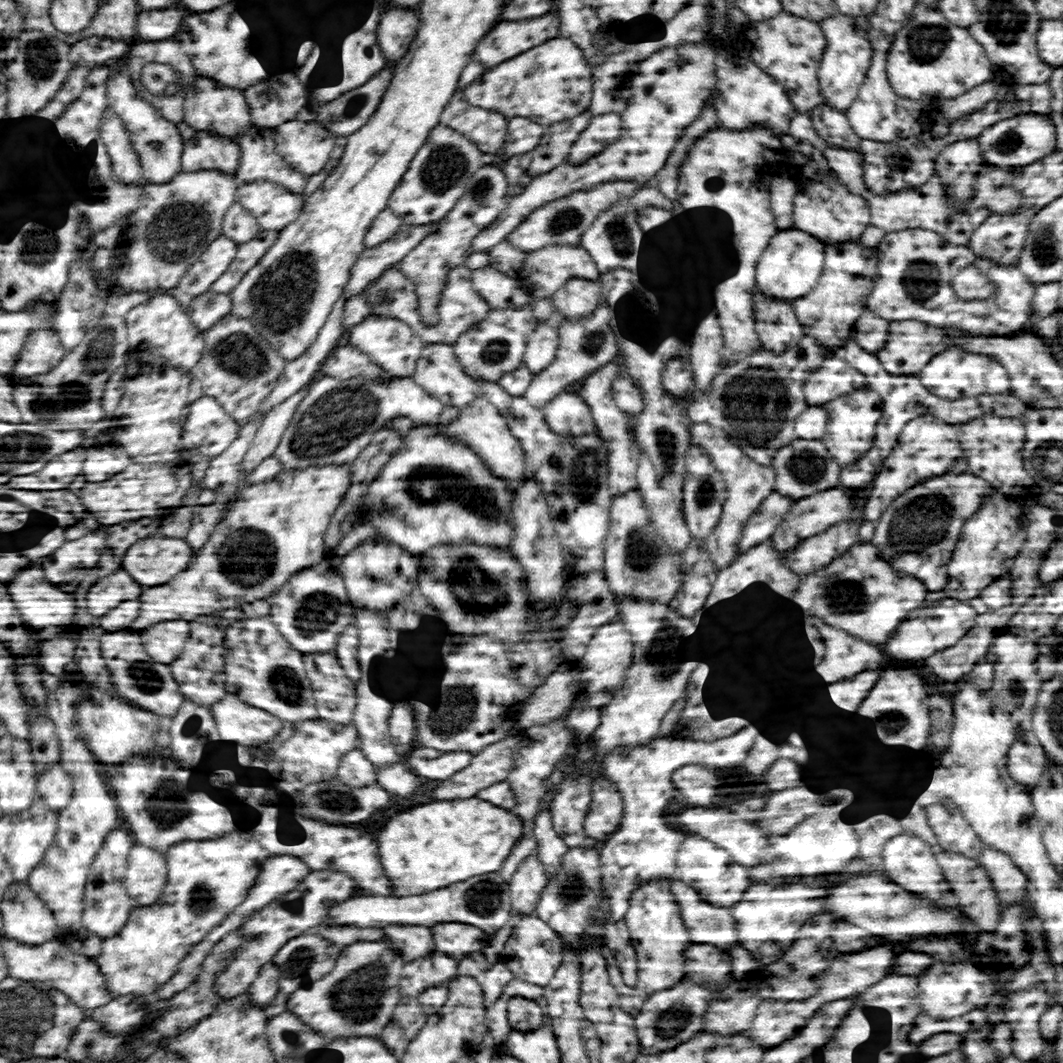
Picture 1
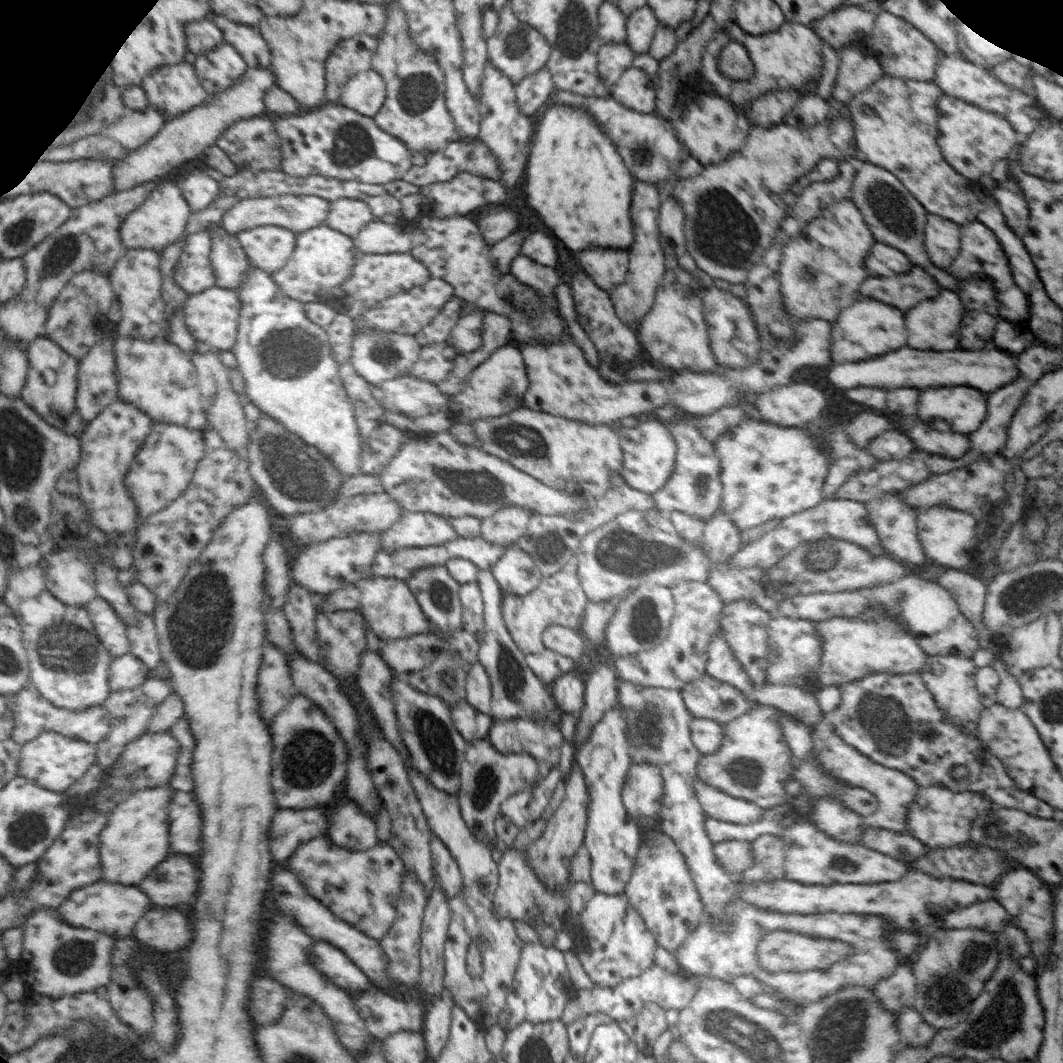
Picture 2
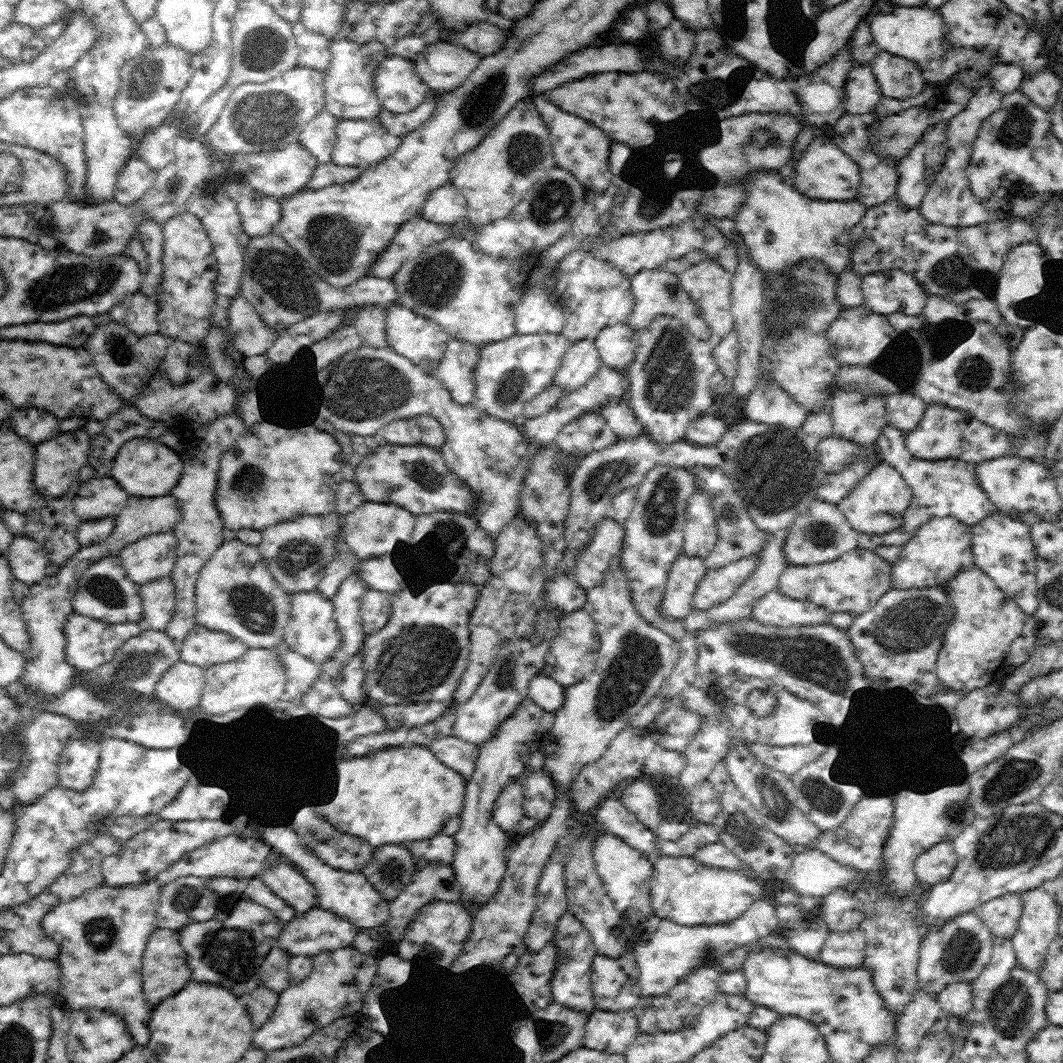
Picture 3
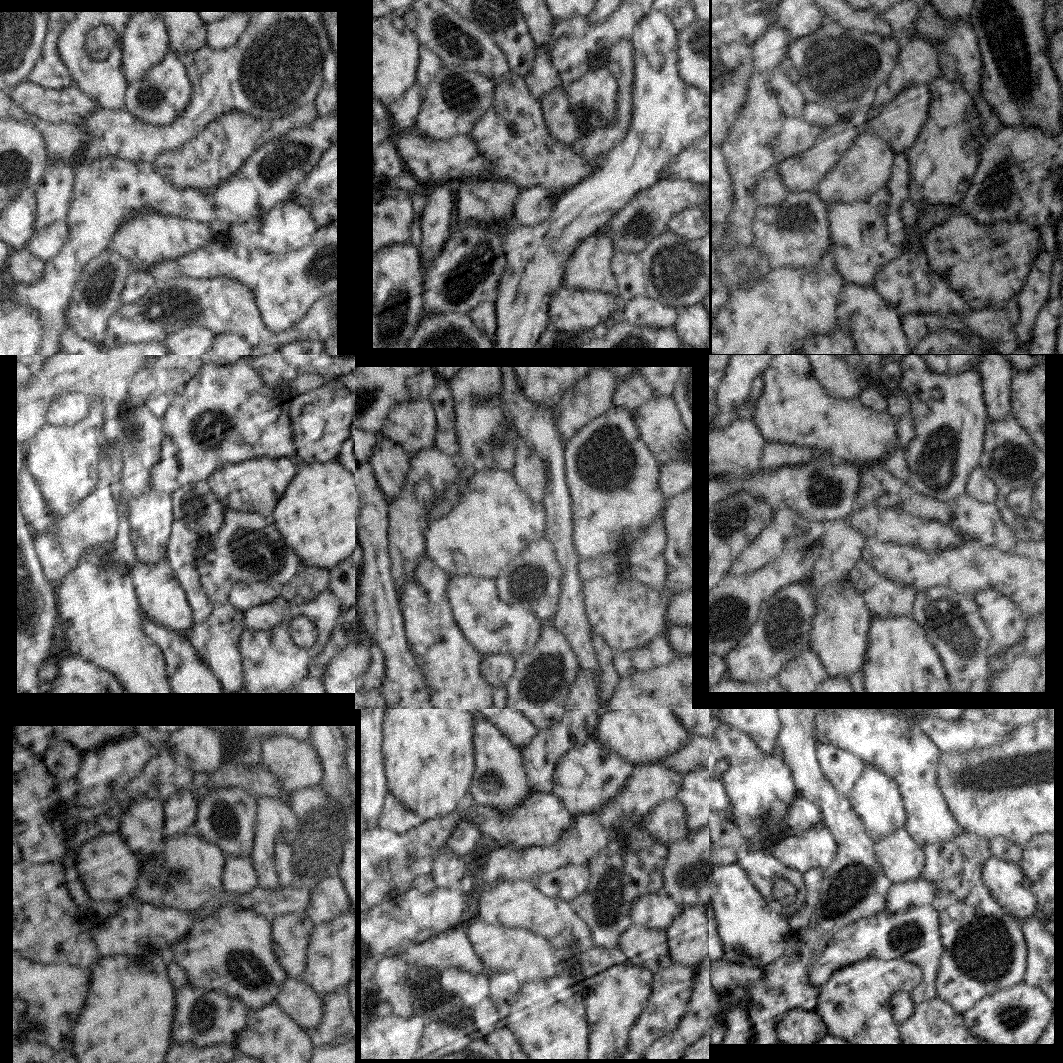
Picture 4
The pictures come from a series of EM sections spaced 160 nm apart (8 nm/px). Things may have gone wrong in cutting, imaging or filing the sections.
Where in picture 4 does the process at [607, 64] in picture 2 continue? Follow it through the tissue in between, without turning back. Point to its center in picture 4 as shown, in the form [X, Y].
[158, 589]

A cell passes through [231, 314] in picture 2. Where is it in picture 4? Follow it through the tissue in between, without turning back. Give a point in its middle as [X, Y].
[109, 869]

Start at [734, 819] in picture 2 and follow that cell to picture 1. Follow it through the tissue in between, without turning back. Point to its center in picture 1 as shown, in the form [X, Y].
[834, 377]

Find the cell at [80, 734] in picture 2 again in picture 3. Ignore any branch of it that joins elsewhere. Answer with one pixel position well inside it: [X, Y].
[313, 48]

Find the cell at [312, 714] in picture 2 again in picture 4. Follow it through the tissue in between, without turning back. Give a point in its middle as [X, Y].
[494, 519]

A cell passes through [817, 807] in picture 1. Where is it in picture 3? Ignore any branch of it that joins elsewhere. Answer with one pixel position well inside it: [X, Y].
[693, 840]

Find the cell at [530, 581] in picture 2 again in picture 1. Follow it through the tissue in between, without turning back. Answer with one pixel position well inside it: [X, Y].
[569, 414]

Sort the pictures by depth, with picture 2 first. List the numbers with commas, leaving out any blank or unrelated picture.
2, 1, 3, 4

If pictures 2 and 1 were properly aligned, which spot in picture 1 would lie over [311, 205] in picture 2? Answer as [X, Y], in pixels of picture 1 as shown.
[168, 709]

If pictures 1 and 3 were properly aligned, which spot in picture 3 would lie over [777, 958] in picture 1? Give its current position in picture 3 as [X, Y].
[668, 988]

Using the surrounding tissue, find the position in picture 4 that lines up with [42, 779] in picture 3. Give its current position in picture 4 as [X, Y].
[68, 372]

